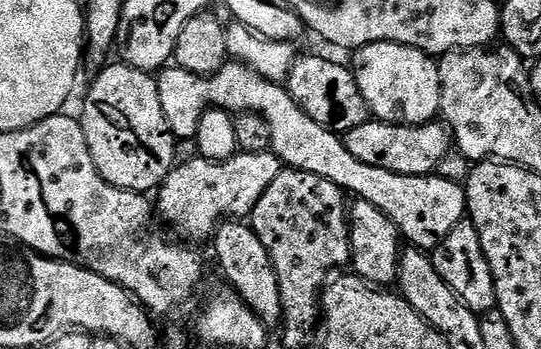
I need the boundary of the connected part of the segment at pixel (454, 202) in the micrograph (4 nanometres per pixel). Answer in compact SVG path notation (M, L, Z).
M237 60L227 61L220 72L207 78L187 70L166 68L157 75L160 92L160 108L168 120L175 139L197 139L198 125L207 110L217 108L231 112L251 110L272 126L270 150L291 170L312 172L332 180L332 184L342 187L347 195L355 199L376 204L396 224L399 234L411 247L433 252L438 245L467 217L466 187L461 181L438 178L437 173L420 176L404 176L388 172L388 168L372 168L372 164L358 162L352 152L348 152L345 141L335 131L324 128L308 116L296 104L285 85L269 82L253 66Z

